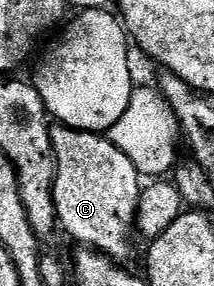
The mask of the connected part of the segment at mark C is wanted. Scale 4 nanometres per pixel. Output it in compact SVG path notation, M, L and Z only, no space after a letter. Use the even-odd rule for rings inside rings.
M56 126L52 128L52 149L56 155L56 181L52 193L59 227L65 228L77 240L77 245L95 248L97 252L103 252L117 262L124 262L128 256L128 235L133 235L136 211L140 205L140 171L104 134Z

